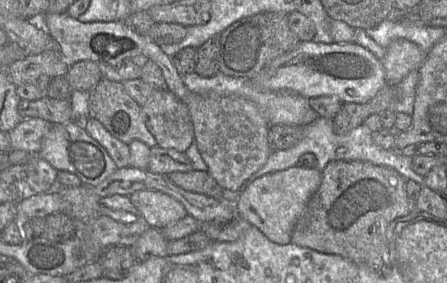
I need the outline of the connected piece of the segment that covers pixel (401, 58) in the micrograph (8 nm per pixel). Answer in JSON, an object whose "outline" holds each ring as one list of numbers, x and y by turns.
{"outline":[[396,39,385,48,385,56,381,59,387,84,397,85,410,72,418,70,423,63,426,53,417,44,406,39]]}

